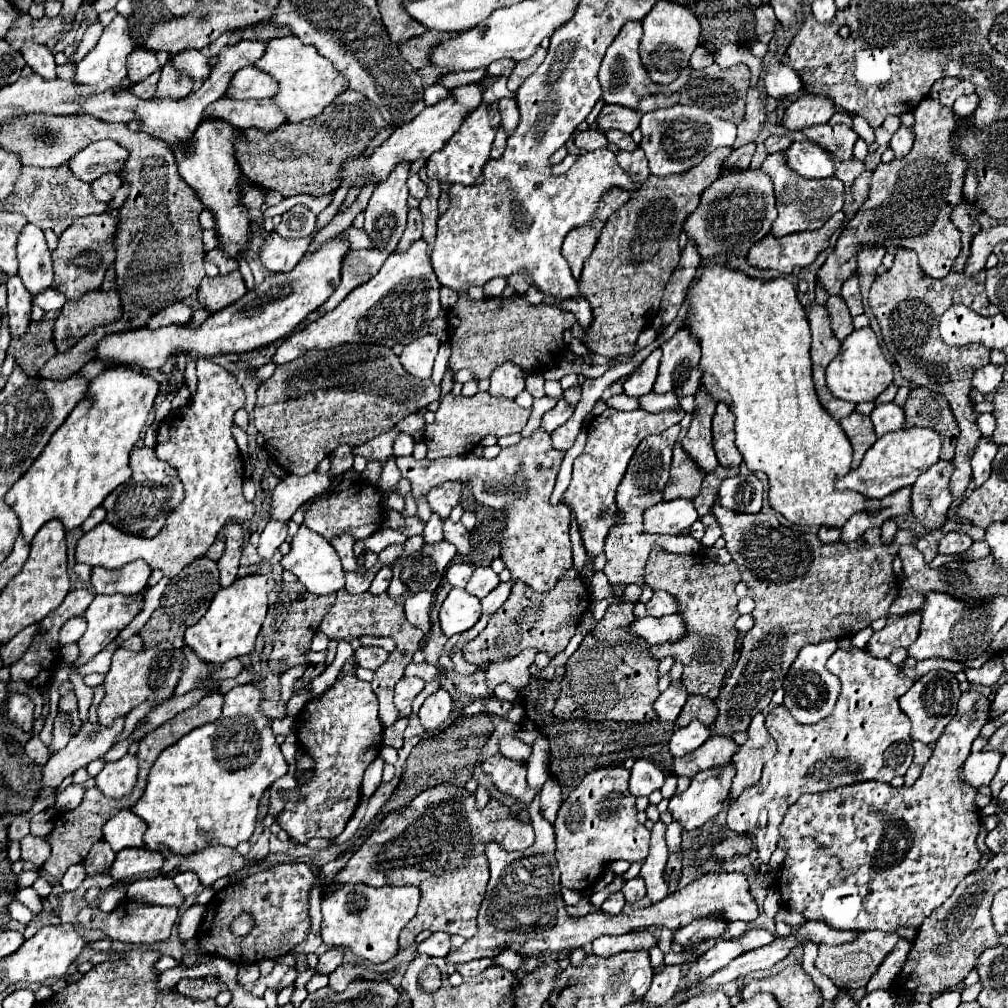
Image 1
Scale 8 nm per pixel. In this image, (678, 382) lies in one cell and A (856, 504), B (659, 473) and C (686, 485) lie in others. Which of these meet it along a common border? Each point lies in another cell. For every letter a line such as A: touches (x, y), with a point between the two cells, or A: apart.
A: touches (700, 355)
B: apart
C: apart

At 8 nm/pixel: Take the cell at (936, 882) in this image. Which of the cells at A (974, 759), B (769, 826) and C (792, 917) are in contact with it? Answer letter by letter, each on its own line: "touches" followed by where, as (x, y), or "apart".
A: touches (962, 777)
B: touches (821, 792)
C: touches (796, 912)

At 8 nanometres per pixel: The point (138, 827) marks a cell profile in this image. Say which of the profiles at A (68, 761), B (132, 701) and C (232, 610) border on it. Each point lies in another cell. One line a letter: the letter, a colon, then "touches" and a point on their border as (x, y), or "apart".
A: apart
B: apart
C: apart

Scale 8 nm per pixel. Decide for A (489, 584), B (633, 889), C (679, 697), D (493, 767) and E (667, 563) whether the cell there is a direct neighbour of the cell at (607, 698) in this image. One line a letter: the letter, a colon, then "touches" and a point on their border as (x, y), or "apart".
A: apart
B: apart
C: touches (654, 707)
D: apart
E: touches (652, 655)

